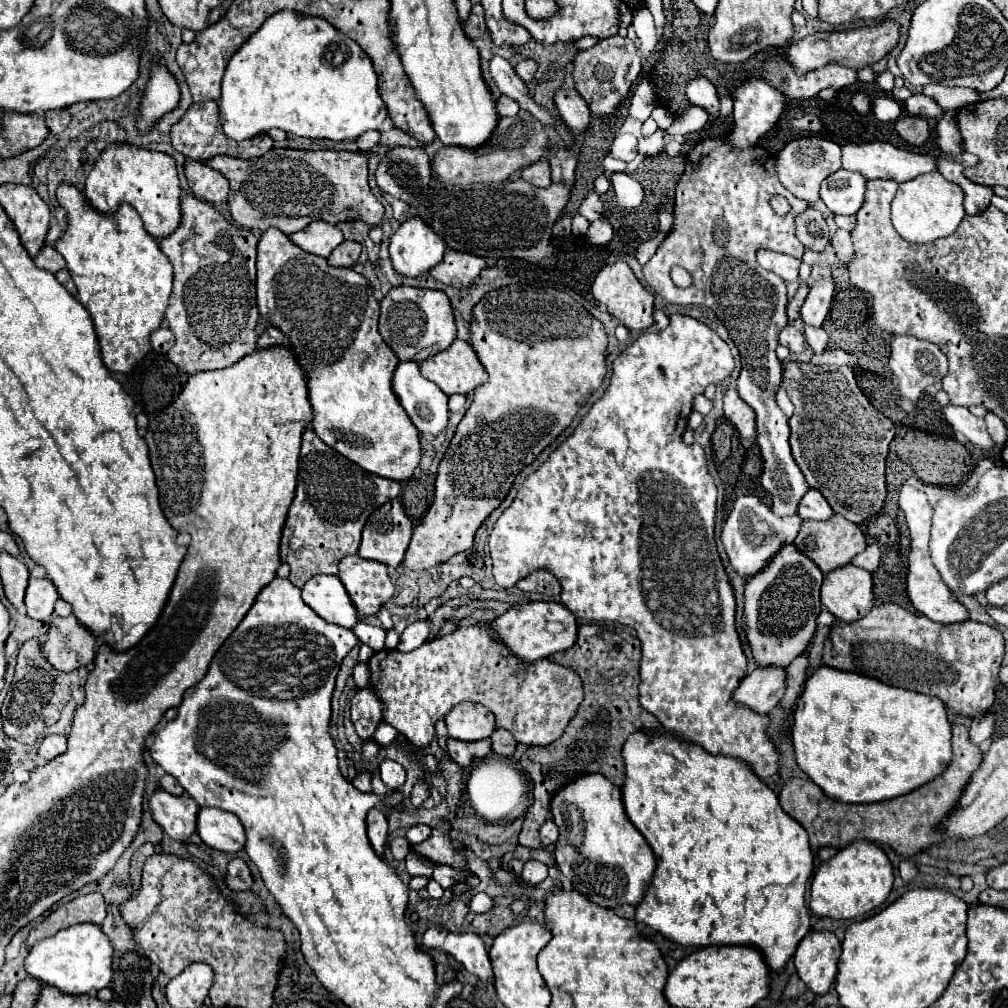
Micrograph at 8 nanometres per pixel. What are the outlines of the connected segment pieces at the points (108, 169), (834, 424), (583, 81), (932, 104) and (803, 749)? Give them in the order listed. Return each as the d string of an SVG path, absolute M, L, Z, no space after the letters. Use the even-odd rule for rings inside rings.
M129 144L109 146L93 166L85 182L85 198L97 212L115 214L123 202L131 204L141 216L145 230L161 240L177 230L181 222L181 186L175 160L169 154L141 150Z
M789 362L783 370L783 384L787 388L787 394L793 402L793 406L795 406L795 412L789 418L791 454L793 454L793 460L797 462L799 470L803 472L807 484L811 488L819 490L827 498L833 512L843 514L849 522L861 524L861 522L877 516L885 504L885 498L887 498L887 488L885 488L887 446L877 444L877 436L875 436L877 432L871 430L871 426L869 426L869 410L855 410L855 408L863 408L863 402L867 402L867 408L869 408L871 402L857 386L853 368L848 365L839 367L811 366L807 362ZM839 386L843 386L841 396L847 404L837 404L839 400L835 398L837 396L835 388L839 388Z
M619 34L597 42L593 48L577 52L577 56L573 58L575 88L583 96L583 100L587 102L587 106L595 118L599 118L605 124L609 124L615 118L617 108L629 96L633 82L641 74L641 64L643 64L643 60L641 60L639 50L635 48L633 40L623 38Z
M913 94L911 98L907 98L905 108L913 116L925 116L925 118L933 118L933 120L943 114L941 106L935 100L927 98L925 94Z
M829 666L809 668L805 690L793 714L791 740L799 768L833 800L849 804L869 804L891 800L931 782L951 760L951 724L945 704L937 696L911 692L883 684L875 678L833 670Z

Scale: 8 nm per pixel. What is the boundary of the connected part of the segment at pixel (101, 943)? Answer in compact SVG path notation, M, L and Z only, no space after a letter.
M75 924L59 930L51 938L37 942L25 958L25 972L31 978L47 986L55 986L65 994L95 994L113 980L111 956L113 946L97 924Z

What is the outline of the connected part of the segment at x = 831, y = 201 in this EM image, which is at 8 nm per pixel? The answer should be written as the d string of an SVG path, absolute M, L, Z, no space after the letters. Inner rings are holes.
M837 170L821 182L819 198L833 214L857 214L865 200L867 180L849 170Z

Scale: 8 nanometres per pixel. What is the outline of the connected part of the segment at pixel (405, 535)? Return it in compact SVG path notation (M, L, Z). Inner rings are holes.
M397 498L389 500L369 516L363 528L359 556L397 568L403 562L411 534L413 522L405 514L401 502Z

